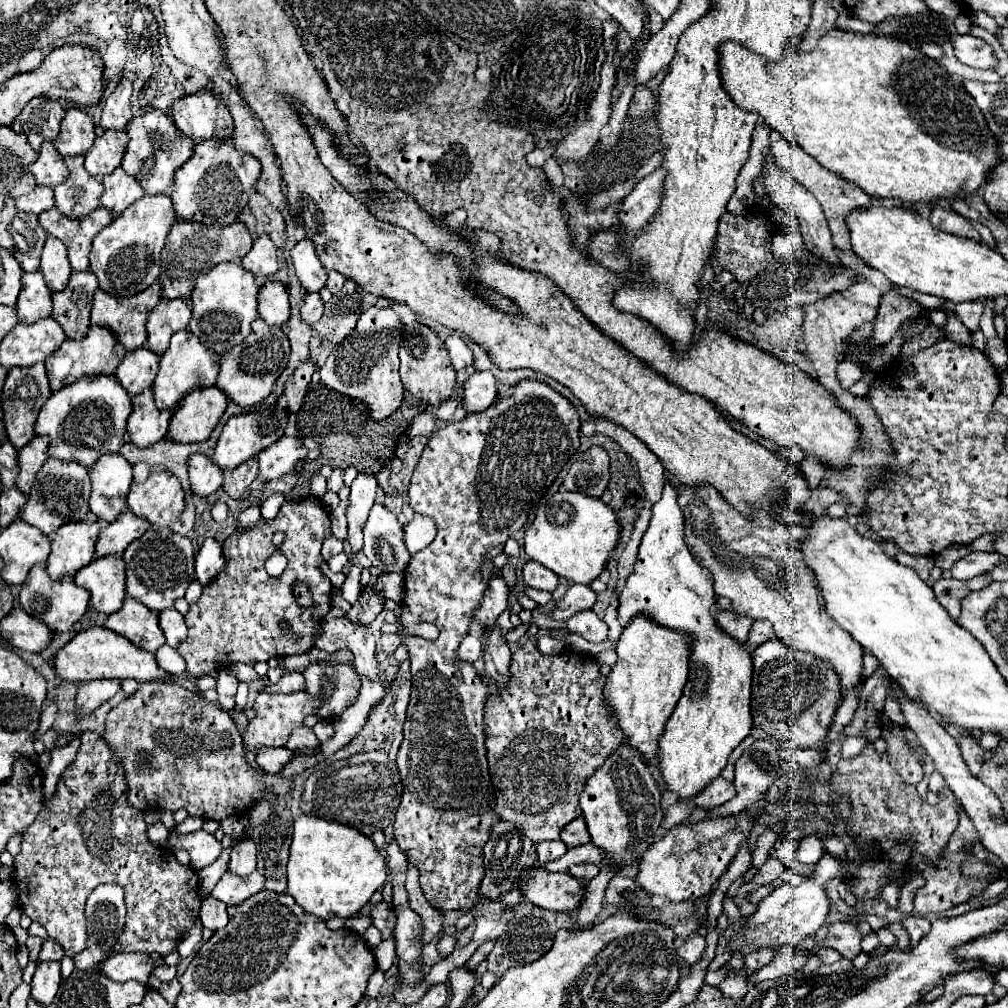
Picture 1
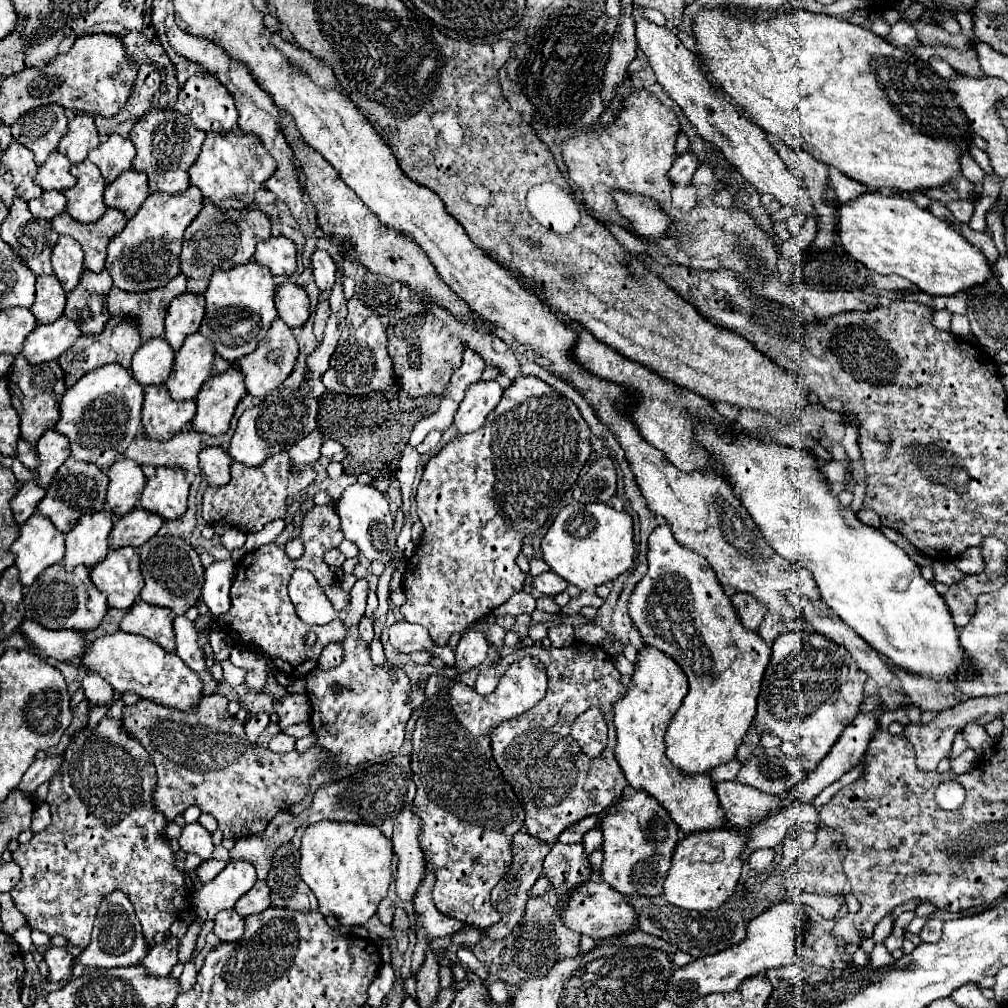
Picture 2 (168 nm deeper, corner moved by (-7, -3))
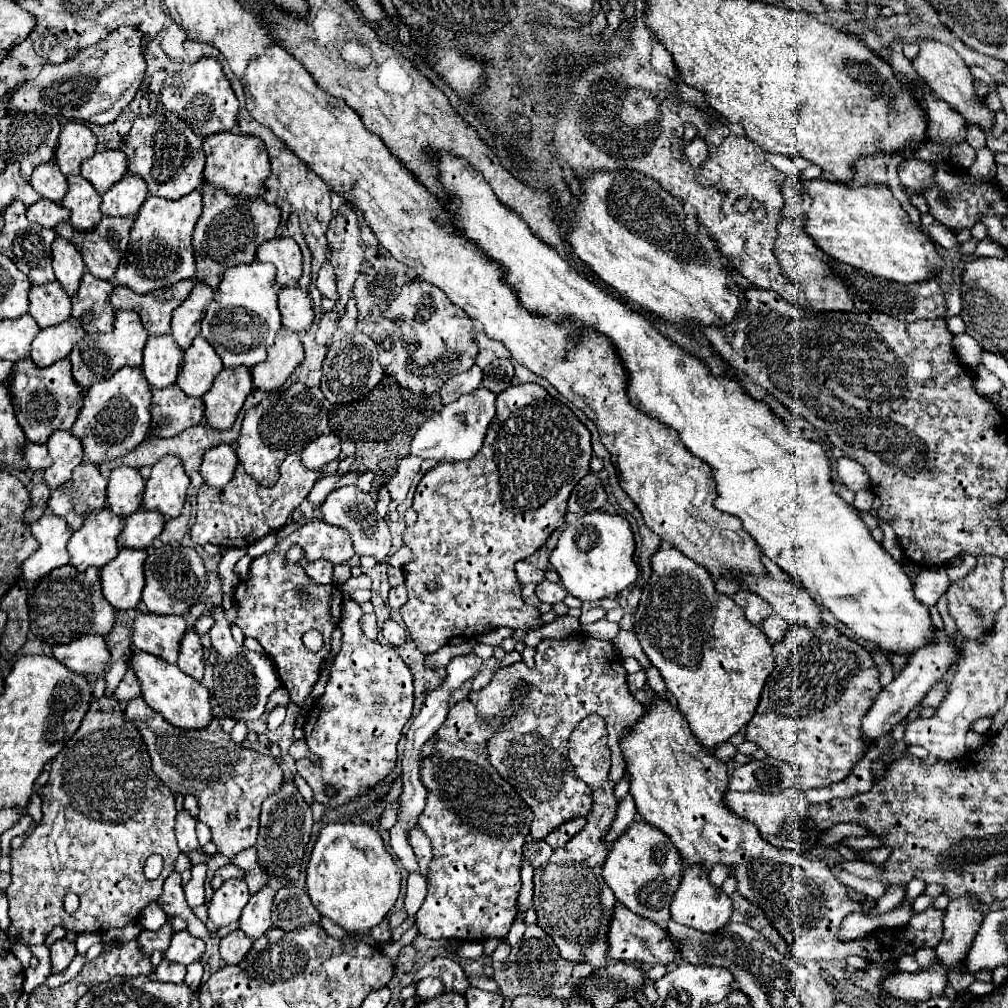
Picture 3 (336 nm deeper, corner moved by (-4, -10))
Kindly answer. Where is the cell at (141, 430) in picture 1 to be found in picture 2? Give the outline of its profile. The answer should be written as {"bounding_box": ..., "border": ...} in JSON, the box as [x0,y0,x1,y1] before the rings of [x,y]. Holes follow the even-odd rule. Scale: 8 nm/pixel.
{"bounding_box":[142,384,194,440],"border":[[[166,384],[144,388],[142,424],[144,432],[152,440],[170,440],[194,418],[194,400],[172,400]]]}

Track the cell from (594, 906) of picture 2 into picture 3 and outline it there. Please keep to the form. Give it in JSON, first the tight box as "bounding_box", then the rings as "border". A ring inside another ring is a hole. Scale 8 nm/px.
{"bounding_box":[607,903,675,965],"border":[[[617,903],[613,909],[609,931],[607,931],[607,955],[611,959],[621,959],[621,961],[641,961],[641,963],[649,963],[649,965],[655,965],[655,963],[671,965],[671,961],[675,959],[675,949],[673,949],[667,933],[663,931],[663,927],[651,923],[649,919],[635,915],[633,911],[627,911],[627,907]]]}

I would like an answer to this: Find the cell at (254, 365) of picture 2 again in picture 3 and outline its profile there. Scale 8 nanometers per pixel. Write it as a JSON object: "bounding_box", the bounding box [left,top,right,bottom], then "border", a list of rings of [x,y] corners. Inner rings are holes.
{"bounding_box":[251,327,303,391],"border":[[[281,327],[277,331],[275,343],[267,349],[267,359],[251,367],[253,387],[261,391],[281,389],[301,361],[303,361],[303,345],[297,333],[287,331],[287,327]]]}

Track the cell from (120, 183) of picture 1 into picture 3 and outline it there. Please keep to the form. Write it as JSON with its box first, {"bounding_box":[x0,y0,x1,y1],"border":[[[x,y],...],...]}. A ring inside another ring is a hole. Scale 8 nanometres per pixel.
{"bounding_box":[101,173,147,217],"border":[[[125,173],[119,183],[115,183],[101,201],[101,213],[103,215],[115,215],[115,217],[135,217],[143,201],[147,199],[147,185],[139,175]]]}

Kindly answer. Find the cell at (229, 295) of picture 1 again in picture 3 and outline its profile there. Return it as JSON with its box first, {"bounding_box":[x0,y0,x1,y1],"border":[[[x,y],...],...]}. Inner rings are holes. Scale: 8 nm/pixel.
{"bounding_box":[201,261,281,367],"border":[[[253,261],[249,265],[229,267],[215,291],[207,315],[201,325],[201,335],[211,343],[223,365],[229,367],[253,367],[267,357],[267,347],[275,339],[281,327],[281,315],[277,309],[277,285],[275,267],[271,263]]]}

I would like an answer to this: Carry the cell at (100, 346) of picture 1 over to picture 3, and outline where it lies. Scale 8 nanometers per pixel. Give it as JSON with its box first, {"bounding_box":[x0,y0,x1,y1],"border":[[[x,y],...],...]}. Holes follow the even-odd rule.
{"bounding_box":[69,311,147,389],"border":[[[119,311],[115,313],[115,329],[107,335],[87,335],[83,337],[71,351],[69,359],[71,359],[71,371],[73,371],[73,379],[79,387],[87,389],[91,387],[95,381],[103,381],[107,377],[111,377],[117,369],[129,365],[129,367],[141,367],[141,353],[147,341],[147,331],[145,327],[139,323],[139,315],[135,315],[135,311]]]}

